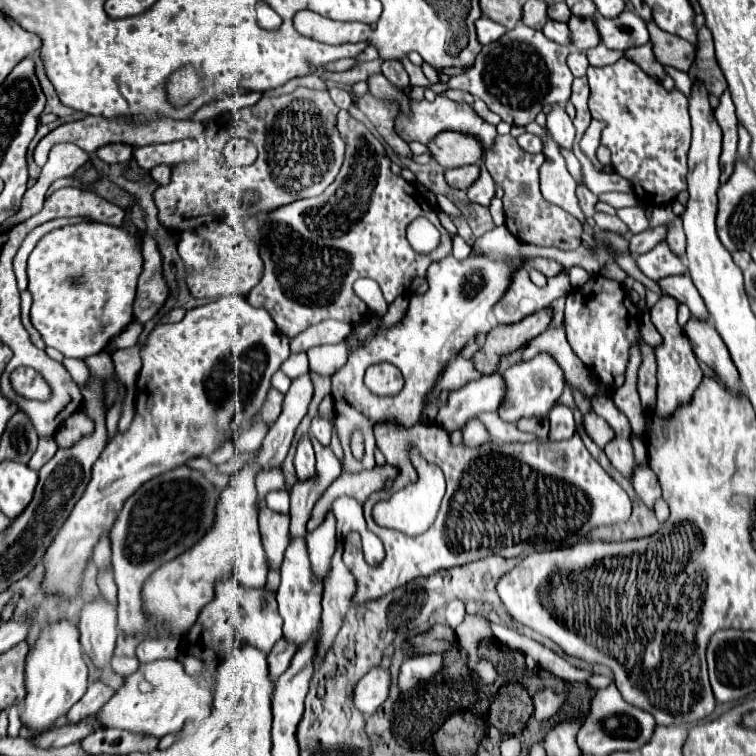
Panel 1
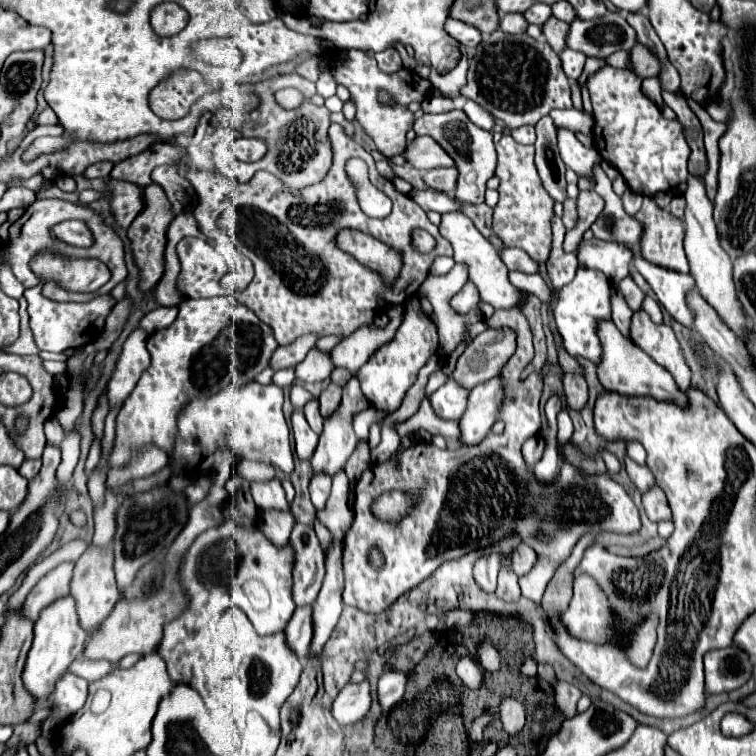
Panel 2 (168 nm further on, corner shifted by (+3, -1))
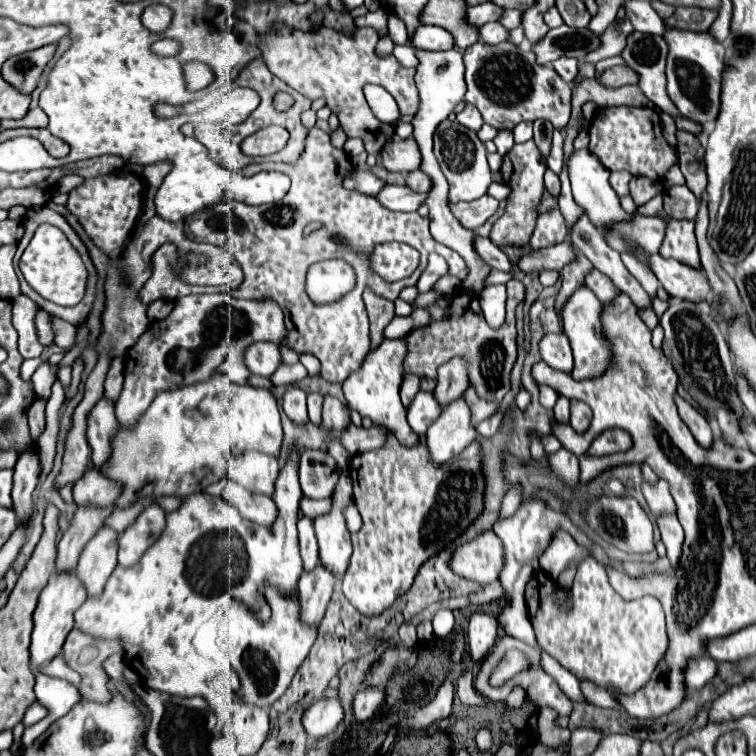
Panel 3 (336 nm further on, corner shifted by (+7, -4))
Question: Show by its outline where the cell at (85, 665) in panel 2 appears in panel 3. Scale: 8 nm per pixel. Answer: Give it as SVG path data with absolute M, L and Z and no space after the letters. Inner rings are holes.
M61 655L53 657L53 661L49 661L49 665L41 665L41 669L35 669L35 671L51 675L51 677L61 677L61 679L73 683L73 685L79 685L79 681L81 681L81 677L73 669L67 667L67 663L63 661Z

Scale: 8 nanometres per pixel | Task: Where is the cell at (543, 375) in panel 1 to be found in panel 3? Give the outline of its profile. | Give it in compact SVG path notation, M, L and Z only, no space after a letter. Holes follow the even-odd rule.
M463 399L453 401L425 433L429 459L435 463L447 463L459 455L475 439L475 435L477 431L471 425L471 411L467 403Z

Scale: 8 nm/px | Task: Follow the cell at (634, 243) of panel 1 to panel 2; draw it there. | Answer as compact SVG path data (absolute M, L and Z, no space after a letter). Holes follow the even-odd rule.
M591 238L587 242L581 240L577 248L581 266L601 270L615 284L629 274L633 256L635 254L629 252L629 246L621 246L621 242L601 242L597 238Z

